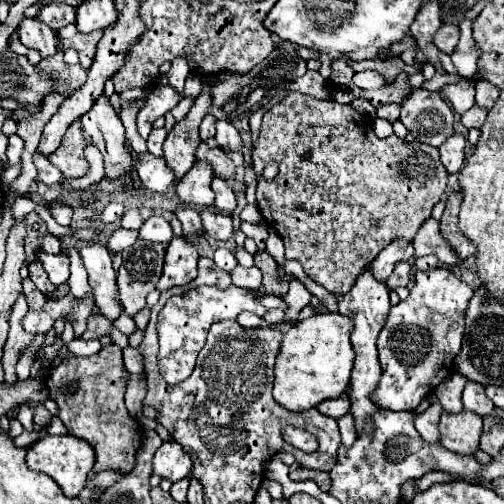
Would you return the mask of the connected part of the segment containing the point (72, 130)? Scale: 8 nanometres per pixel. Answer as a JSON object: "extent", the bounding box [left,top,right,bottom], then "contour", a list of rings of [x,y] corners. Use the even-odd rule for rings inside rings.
{"extent":[49,122,89,178],"contour":[[[73,122],[69,126],[69,130],[65,132],[61,146],[49,154],[49,162],[61,170],[63,178],[81,178],[87,174],[89,166],[87,160],[83,156],[83,148],[85,148],[85,140],[81,138],[81,122]]]}

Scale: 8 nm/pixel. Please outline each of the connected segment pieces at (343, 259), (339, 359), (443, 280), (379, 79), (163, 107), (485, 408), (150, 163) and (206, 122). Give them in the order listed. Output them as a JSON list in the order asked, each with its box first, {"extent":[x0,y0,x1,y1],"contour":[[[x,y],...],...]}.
[{"extent":[251,92,447,296],"contour":[[[289,92],[281,102],[277,102],[275,106],[271,106],[265,116],[263,116],[263,126],[261,126],[261,136],[257,140],[257,146],[251,152],[251,162],[255,168],[255,174],[261,174],[261,170],[265,168],[267,162],[277,162],[279,164],[279,174],[273,182],[257,182],[257,204],[261,210],[263,220],[269,224],[269,228],[273,228],[283,244],[285,244],[285,260],[297,260],[303,266],[303,272],[317,284],[321,284],[323,288],[327,288],[329,292],[333,292],[335,296],[343,296],[353,288],[353,282],[357,280],[357,274],[361,274],[361,270],[367,266],[367,262],[371,262],[385,246],[389,240],[403,236],[413,240],[417,230],[421,228],[421,224],[431,216],[433,206],[439,202],[441,194],[447,188],[447,170],[439,160],[439,150],[419,144],[419,142],[401,142],[397,136],[389,136],[385,140],[379,140],[373,132],[371,126],[371,118],[359,114],[351,104],[337,104],[337,102],[329,102],[329,100],[315,100],[309,98],[307,94],[297,94],[297,92]]]},{"extent":[273,312,353,412],"contour":[[[321,312],[311,318],[305,318],[291,326],[289,332],[283,334],[281,348],[275,360],[275,380],[273,380],[273,398],[279,406],[291,412],[303,412],[315,408],[323,400],[339,398],[353,370],[353,346],[349,342],[349,334],[353,330],[353,322],[347,316]]]},{"extent":[371,270,473,410],"contour":[[[417,270],[415,286],[407,300],[391,306],[379,334],[381,380],[371,398],[385,410],[415,410],[419,402],[453,372],[453,358],[461,350],[465,310],[473,288],[463,284],[451,270]]]},{"extent":[353,70,386,88],"contour":[[[363,70],[353,76],[353,84],[357,88],[383,88],[386,80],[375,70]]]},{"extent":[137,86,181,140],"contour":[[[155,86],[151,94],[147,96],[145,106],[137,114],[137,132],[143,140],[147,140],[149,132],[153,130],[153,122],[161,116],[165,116],[173,106],[177,106],[181,98],[169,90],[169,86]]]},{"extent":[463,382,493,416],"contour":[[[467,382],[465,390],[463,390],[463,408],[471,410],[479,416],[489,414],[493,410],[493,402],[487,398],[485,386],[481,386],[477,382]]]},{"extent":[137,152,175,192],"contour":[[[149,152],[139,154],[137,174],[141,178],[143,188],[149,188],[153,192],[165,192],[175,182],[173,172],[165,166],[165,160],[163,158],[155,158]]]},{"extent":[199,114,217,142],"contour":[[[207,114],[207,116],[203,118],[203,122],[201,122],[201,126],[199,126],[199,136],[201,136],[203,142],[215,136],[215,122],[217,122],[217,118],[213,118],[211,114]]]}]

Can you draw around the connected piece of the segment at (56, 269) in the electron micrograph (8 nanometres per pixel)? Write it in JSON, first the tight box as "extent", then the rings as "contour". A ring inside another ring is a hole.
{"extent":[35,248,69,286],"contour":[[[41,248],[35,250],[35,258],[41,262],[43,270],[47,272],[49,280],[59,286],[63,284],[67,278],[69,278],[69,256],[65,252],[59,252],[59,254],[49,254],[49,252],[43,252]]]}

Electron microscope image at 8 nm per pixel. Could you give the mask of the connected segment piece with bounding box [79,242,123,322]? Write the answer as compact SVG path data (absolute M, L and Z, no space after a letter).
M93 242L93 244L81 246L79 254L81 254L83 266L89 276L95 304L101 308L101 314L107 320L115 322L121 316L123 306L119 302L119 290L117 290L117 282L115 282L117 274L111 266L109 250L103 244Z

